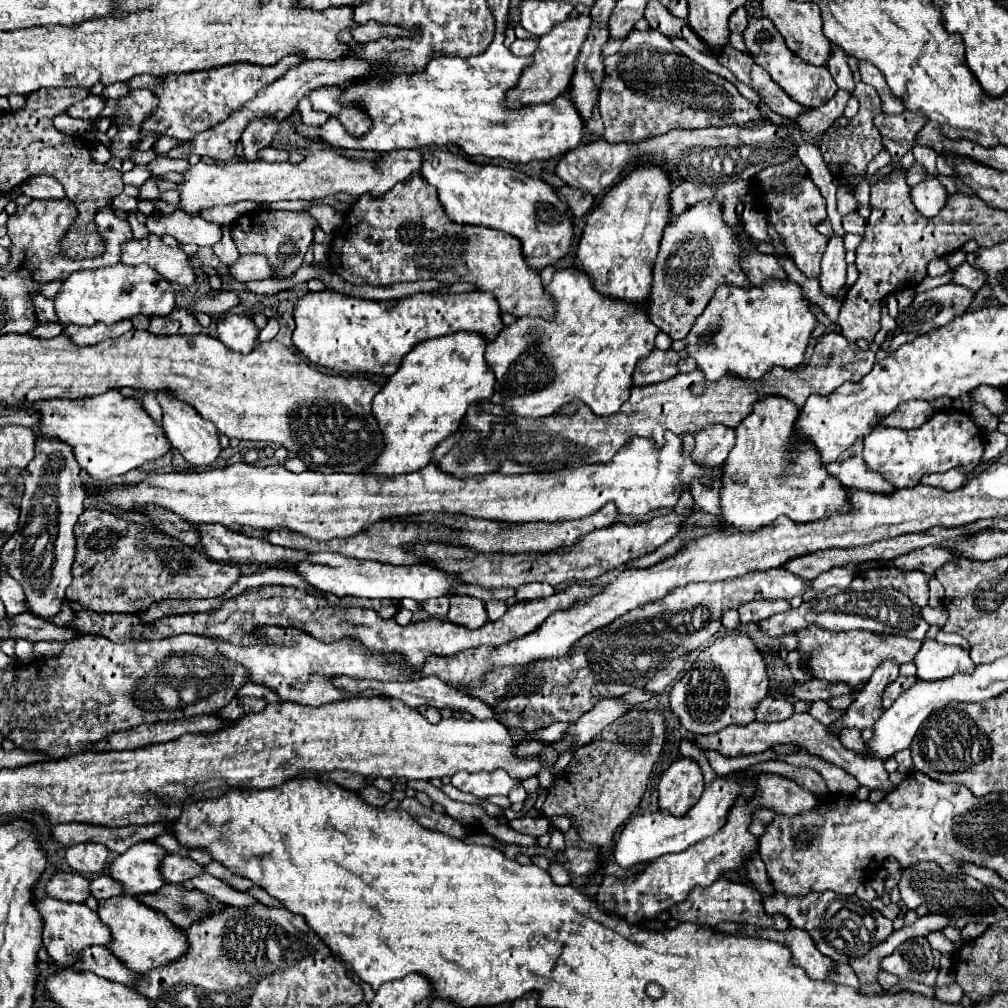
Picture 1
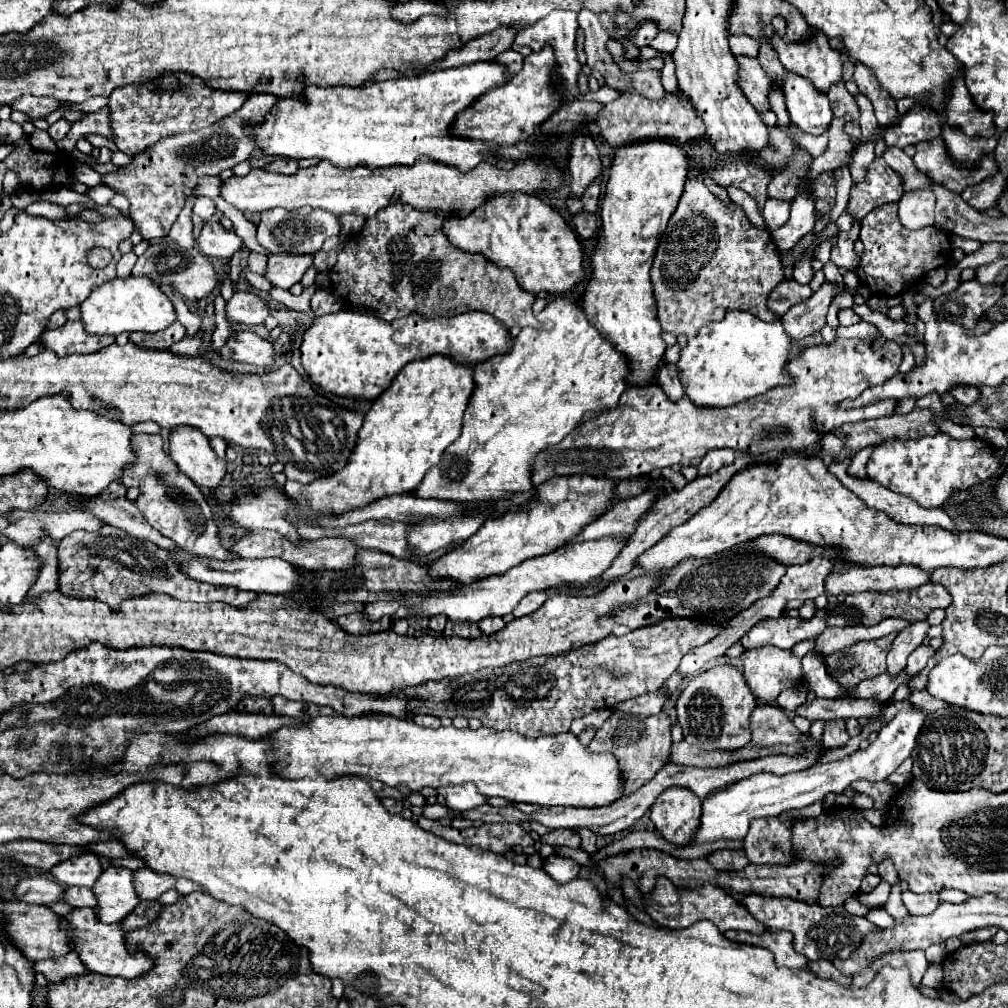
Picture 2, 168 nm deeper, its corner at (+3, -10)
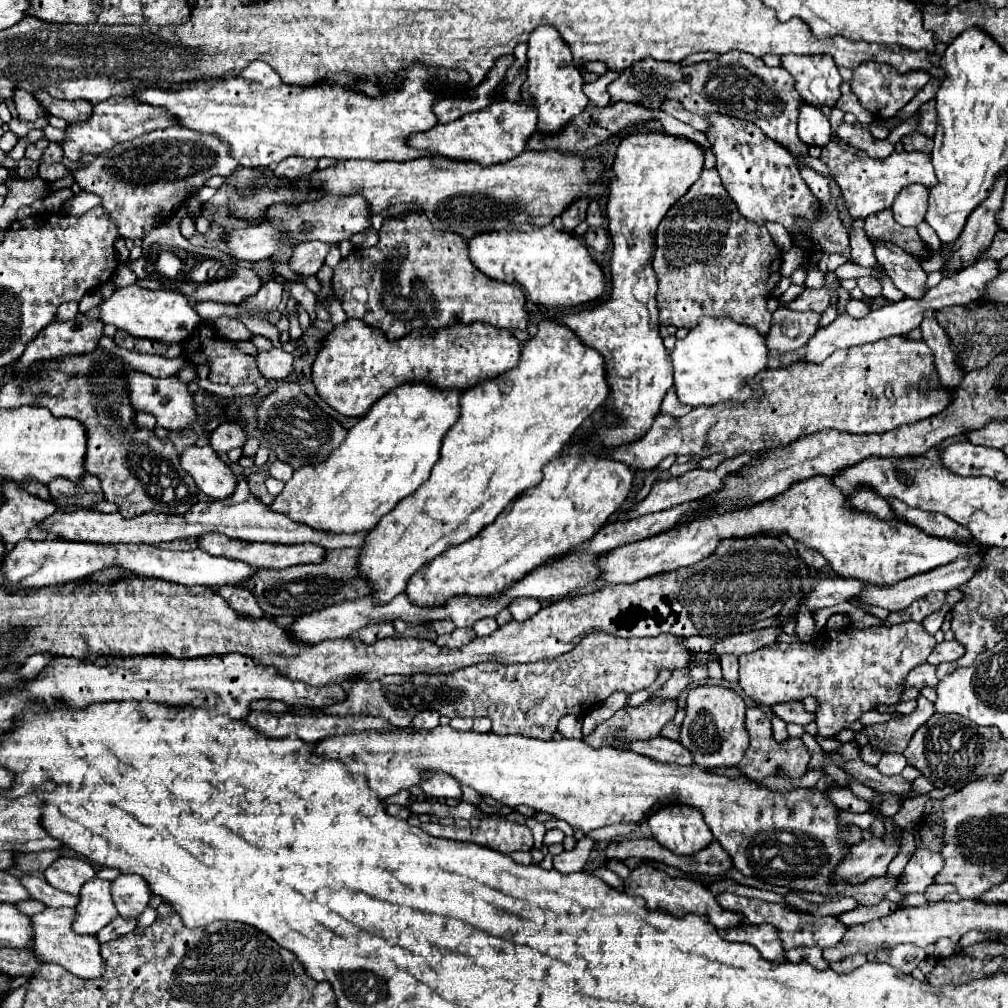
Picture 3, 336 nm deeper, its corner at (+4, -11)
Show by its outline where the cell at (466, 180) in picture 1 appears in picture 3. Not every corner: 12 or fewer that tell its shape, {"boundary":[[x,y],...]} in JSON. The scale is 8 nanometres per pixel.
{"boundary":[[553,224],[469,240],[475,268],[543,306],[605,292],[587,246]]}

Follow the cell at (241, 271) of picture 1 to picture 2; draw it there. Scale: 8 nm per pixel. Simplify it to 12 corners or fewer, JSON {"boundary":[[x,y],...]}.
{"boundary":[[270,255],[264,277],[282,289],[298,283],[312,255]]}

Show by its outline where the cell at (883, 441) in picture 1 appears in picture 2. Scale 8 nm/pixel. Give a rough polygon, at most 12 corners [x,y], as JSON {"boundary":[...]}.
{"boundary":[[978,437],[880,443],[872,481],[942,507],[992,477],[1000,459]]}

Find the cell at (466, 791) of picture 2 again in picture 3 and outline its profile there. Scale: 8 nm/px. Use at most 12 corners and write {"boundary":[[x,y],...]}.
{"boundary":[[443,772],[427,776],[425,798],[461,798],[459,782]]}

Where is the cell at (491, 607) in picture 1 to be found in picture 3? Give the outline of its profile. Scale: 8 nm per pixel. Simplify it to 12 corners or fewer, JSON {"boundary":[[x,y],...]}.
{"boundary":[[495,618],[473,624],[477,636],[489,636],[497,630]]}

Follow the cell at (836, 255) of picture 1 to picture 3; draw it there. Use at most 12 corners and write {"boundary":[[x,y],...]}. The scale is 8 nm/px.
{"boundary":[[777,308],[767,348],[789,352],[807,344],[821,316]]}

